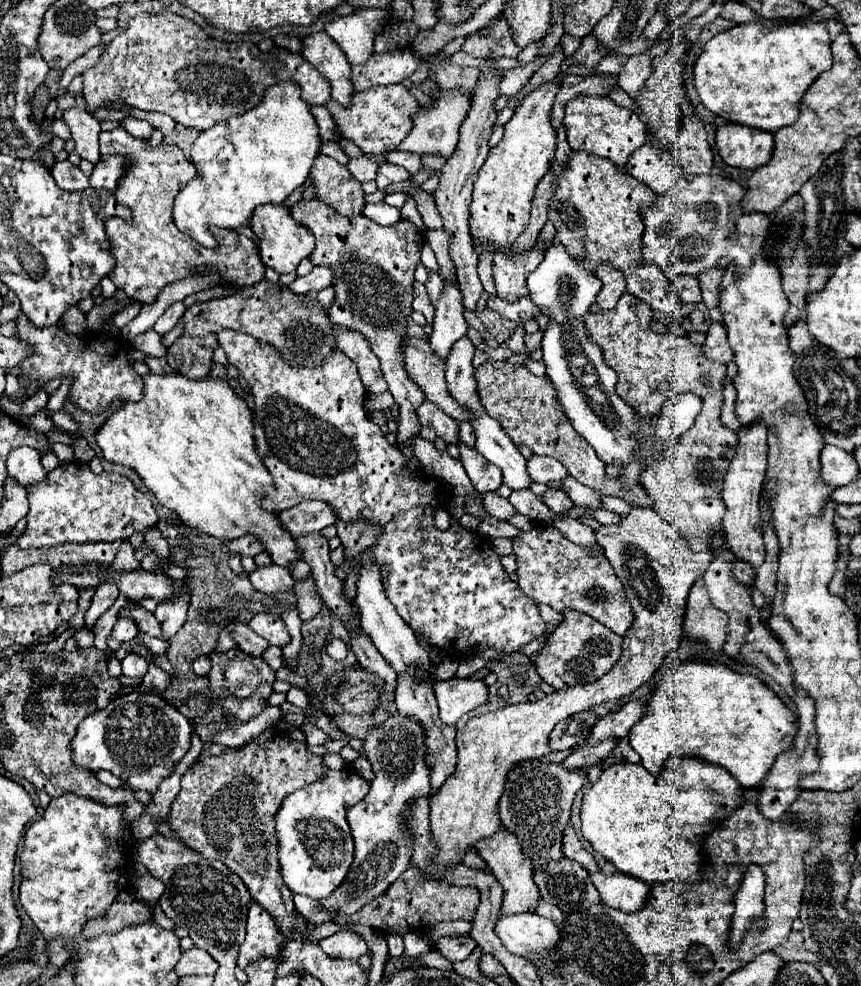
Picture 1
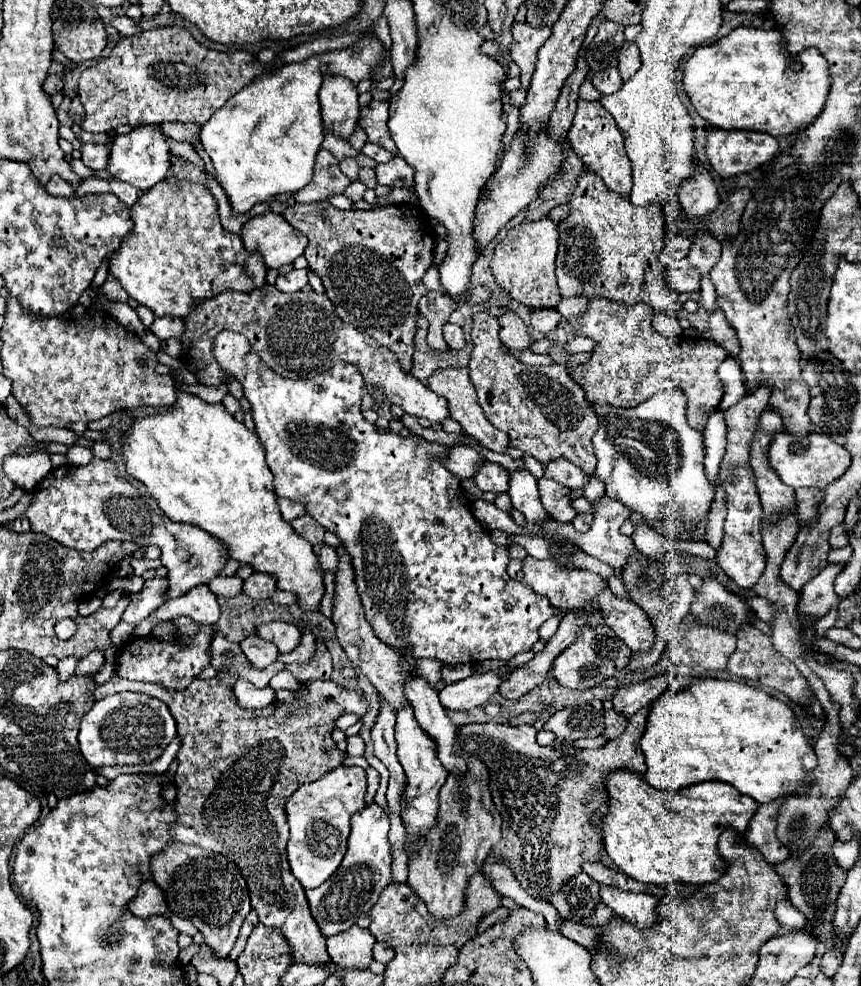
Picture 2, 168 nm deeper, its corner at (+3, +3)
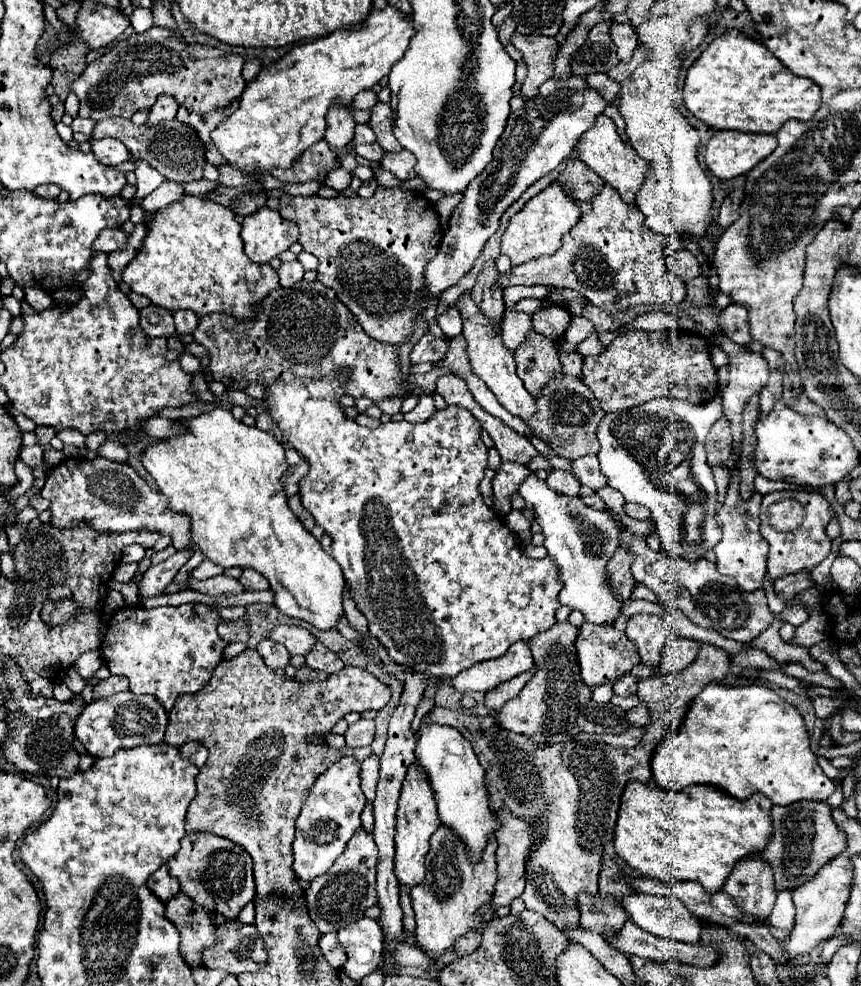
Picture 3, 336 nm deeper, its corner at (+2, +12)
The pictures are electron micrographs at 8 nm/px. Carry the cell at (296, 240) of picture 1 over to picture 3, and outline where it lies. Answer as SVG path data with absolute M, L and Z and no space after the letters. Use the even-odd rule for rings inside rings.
M268 206L258 208L254 214L242 220L244 252L250 260L264 264L288 250L300 236L300 230L292 220L284 220L278 210Z

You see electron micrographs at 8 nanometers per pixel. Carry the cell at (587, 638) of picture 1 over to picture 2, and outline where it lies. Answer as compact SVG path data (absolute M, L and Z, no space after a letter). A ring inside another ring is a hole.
M587 625L583 627L583 633L577 637L577 641L571 643L569 649L565 649L555 659L553 679L569 689L593 689L609 677L623 675L625 667L629 665L629 659L631 659L631 651L607 625L597 625L597 627Z

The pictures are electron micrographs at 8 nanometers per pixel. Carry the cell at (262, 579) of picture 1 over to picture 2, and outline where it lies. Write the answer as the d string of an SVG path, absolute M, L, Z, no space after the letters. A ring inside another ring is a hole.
M253 573L243 581L243 593L251 599L269 599L275 593L275 579L267 577L267 573Z

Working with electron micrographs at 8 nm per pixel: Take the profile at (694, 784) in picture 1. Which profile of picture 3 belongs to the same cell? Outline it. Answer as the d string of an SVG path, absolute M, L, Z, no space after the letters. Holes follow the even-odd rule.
M630 780L618 810L616 854L642 876L670 882L692 880L702 884L706 892L718 892L740 858L766 848L772 836L770 808L772 802L760 794L748 800L732 800L720 788L708 788L708 784L672 794Z

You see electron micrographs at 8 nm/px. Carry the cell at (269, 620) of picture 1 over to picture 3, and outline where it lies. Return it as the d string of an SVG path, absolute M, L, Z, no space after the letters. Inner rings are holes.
M288 624L272 628L270 638L274 642L284 644L290 654L306 654L306 652L310 652L310 648L316 642L316 638L306 628L302 628L302 626L288 626Z

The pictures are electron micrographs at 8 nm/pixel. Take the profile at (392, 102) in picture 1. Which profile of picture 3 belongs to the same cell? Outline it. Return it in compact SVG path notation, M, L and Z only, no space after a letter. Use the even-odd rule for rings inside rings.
M378 102L372 110L370 110L370 128L376 132L378 144L386 150L386 152L398 152L400 150L400 142L394 140L392 134L392 122L394 122L394 114L390 104L386 102Z

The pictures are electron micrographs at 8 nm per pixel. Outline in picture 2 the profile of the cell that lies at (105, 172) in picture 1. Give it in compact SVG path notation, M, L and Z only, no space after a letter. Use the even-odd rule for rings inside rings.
M145 125L137 127L127 135L117 135L113 145L111 145L111 161L107 169L115 179L131 183L139 189L151 189L159 181L163 181L169 171L169 145L167 145L167 135L161 131L159 125Z

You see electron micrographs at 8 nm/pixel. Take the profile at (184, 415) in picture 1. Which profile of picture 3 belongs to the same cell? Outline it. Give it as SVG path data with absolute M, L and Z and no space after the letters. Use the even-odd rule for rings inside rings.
M216 406L190 420L178 420L184 434L170 436L166 440L150 444L142 452L142 464L154 478L160 492L168 498L174 512L184 512L192 518L192 538L200 552L218 566L254 568L268 578L274 590L274 604L280 612L306 620L320 630L336 626L336 620L344 614L342 590L344 576L332 556L328 556L322 544L300 524L300 520L288 508L280 478L288 468L284 460L284 446L264 430L246 426L236 420L230 410Z

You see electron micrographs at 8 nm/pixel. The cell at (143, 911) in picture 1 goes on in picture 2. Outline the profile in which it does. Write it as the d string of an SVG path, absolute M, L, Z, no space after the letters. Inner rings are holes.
M145 881L139 887L139 893L135 895L135 899L131 901L129 909L137 915L137 917L151 917L151 915L163 915L167 911L167 901L163 891L153 883L153 881Z

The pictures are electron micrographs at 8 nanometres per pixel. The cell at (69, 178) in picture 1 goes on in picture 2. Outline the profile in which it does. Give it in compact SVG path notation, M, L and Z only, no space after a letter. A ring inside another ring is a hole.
M53 177L45 185L45 189L47 189L49 195L53 195L53 197L65 197L65 199L69 199L75 193L75 189L71 189L71 185L65 185L65 181L61 181L61 177Z

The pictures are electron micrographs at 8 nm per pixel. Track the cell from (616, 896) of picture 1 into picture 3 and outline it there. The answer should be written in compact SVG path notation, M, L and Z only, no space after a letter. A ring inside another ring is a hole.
M650 894L624 896L622 908L642 930L688 944L700 942L700 920L678 900Z

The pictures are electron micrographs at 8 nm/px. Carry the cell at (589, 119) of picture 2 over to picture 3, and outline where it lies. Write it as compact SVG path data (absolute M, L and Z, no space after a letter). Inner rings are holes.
M600 114L596 118L596 124L584 136L580 136L580 140L576 144L576 152L580 154L580 160L586 162L588 168L592 168L606 184L610 184L612 188L616 188L620 192L624 202L634 204L634 194L644 184L646 162L636 156L636 152L630 144L622 142L616 124L606 114Z

